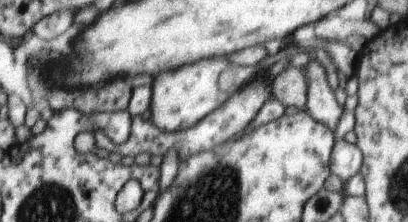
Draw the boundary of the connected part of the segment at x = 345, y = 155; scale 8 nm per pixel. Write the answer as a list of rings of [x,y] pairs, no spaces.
[[[343,139],[336,140],[332,153],[332,174],[343,182],[349,181],[354,175],[360,174],[364,164],[364,155],[358,144],[349,144]]]

